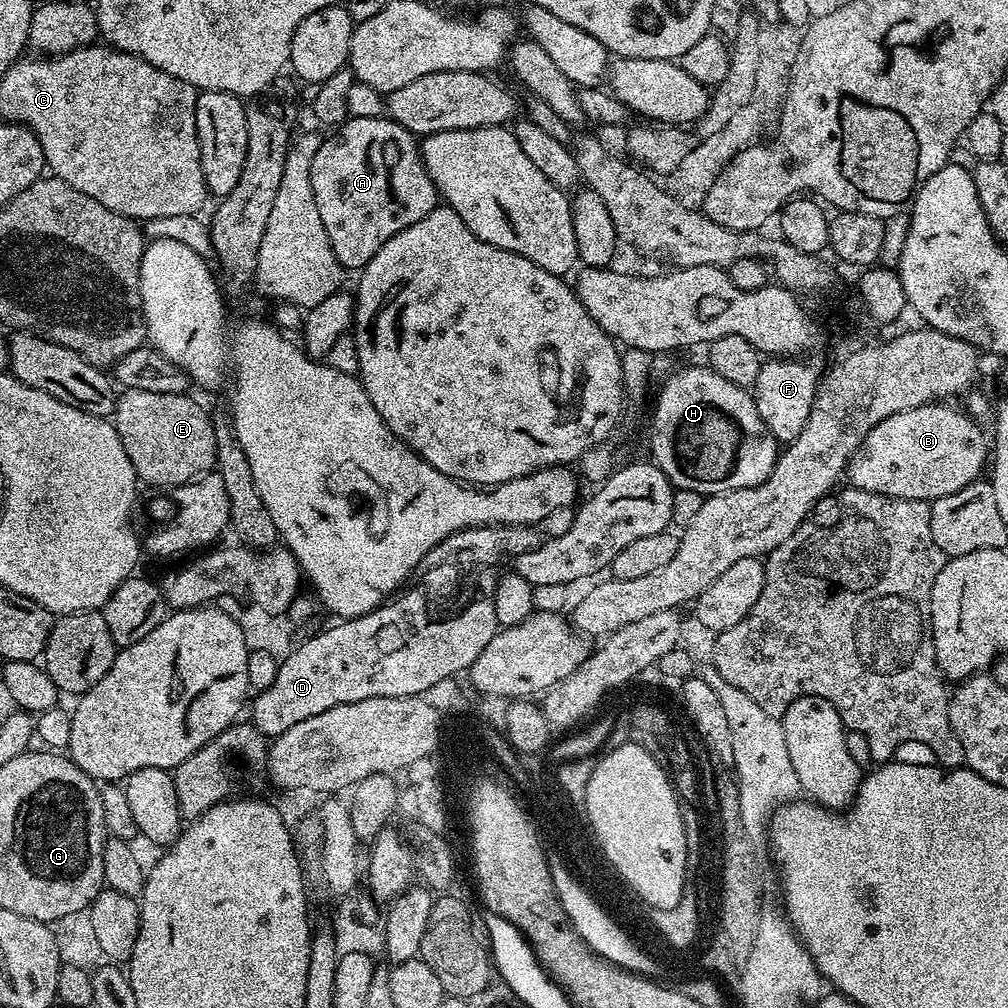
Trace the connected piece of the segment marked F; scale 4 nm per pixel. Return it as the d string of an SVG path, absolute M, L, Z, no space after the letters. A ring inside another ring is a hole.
M768 358L763 361L758 378L754 385L754 395L758 414L762 414L762 422L774 434L777 442L787 442L798 438L802 426L812 409L816 397L816 385L822 379L821 369L807 364L804 358Z

